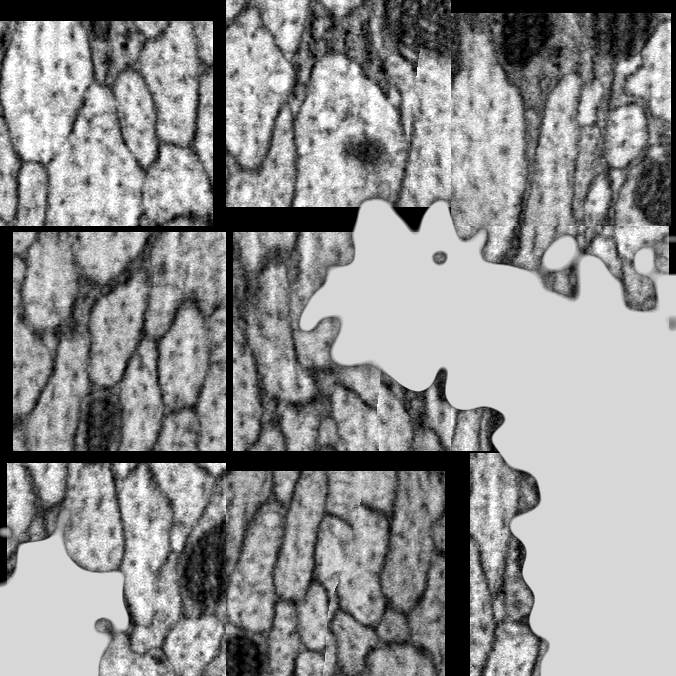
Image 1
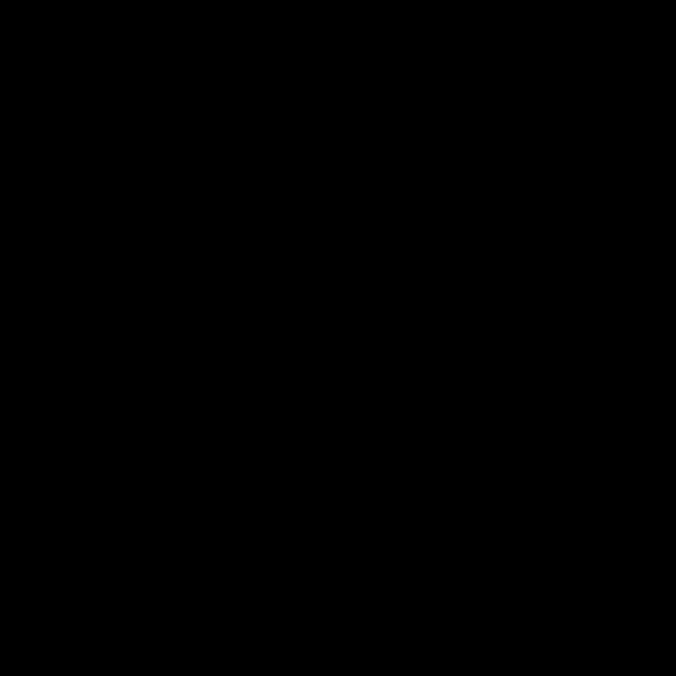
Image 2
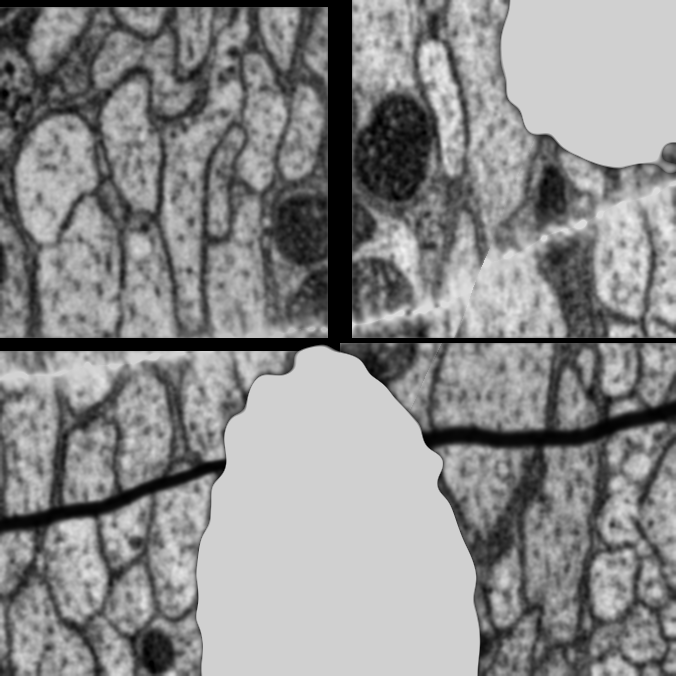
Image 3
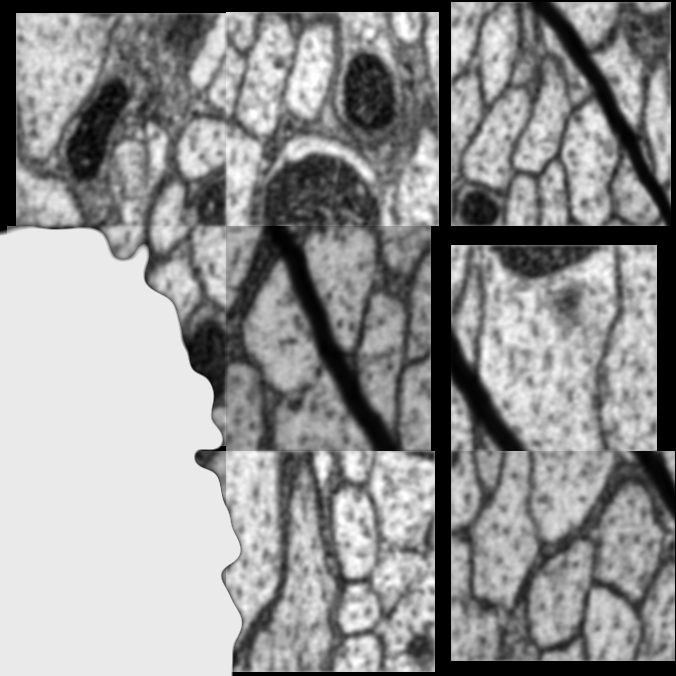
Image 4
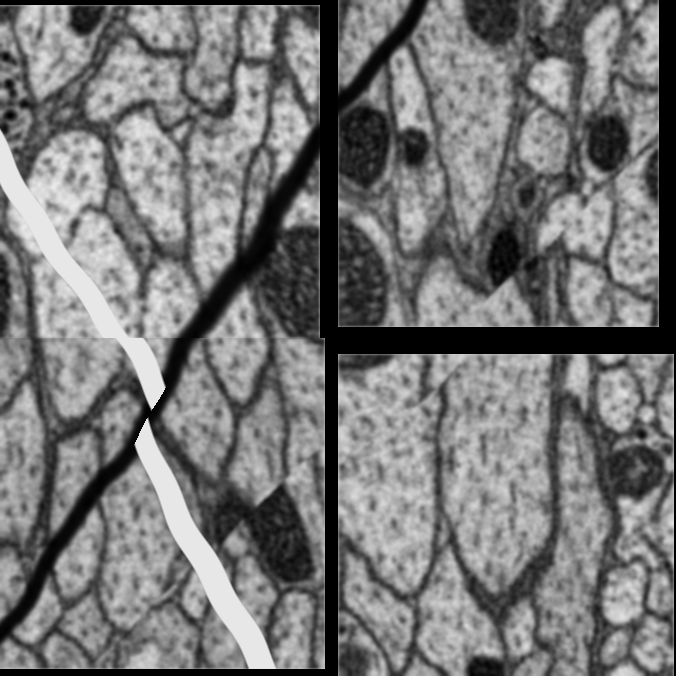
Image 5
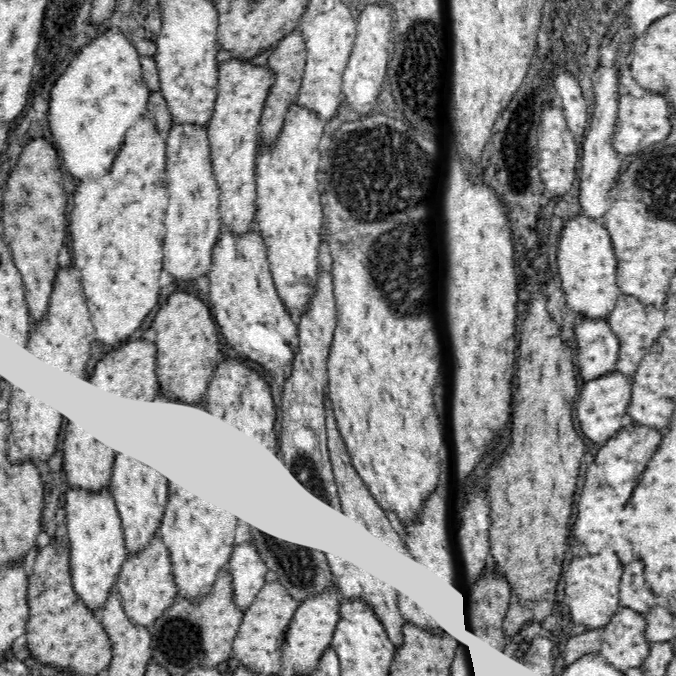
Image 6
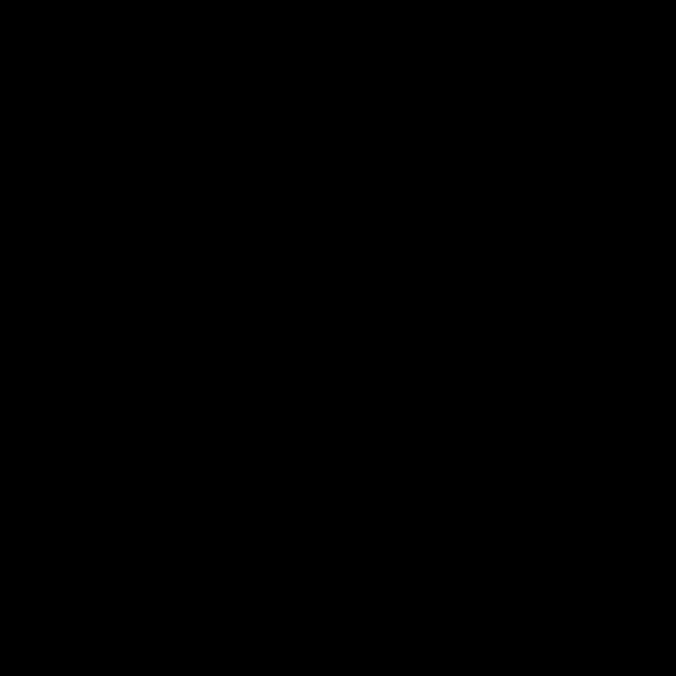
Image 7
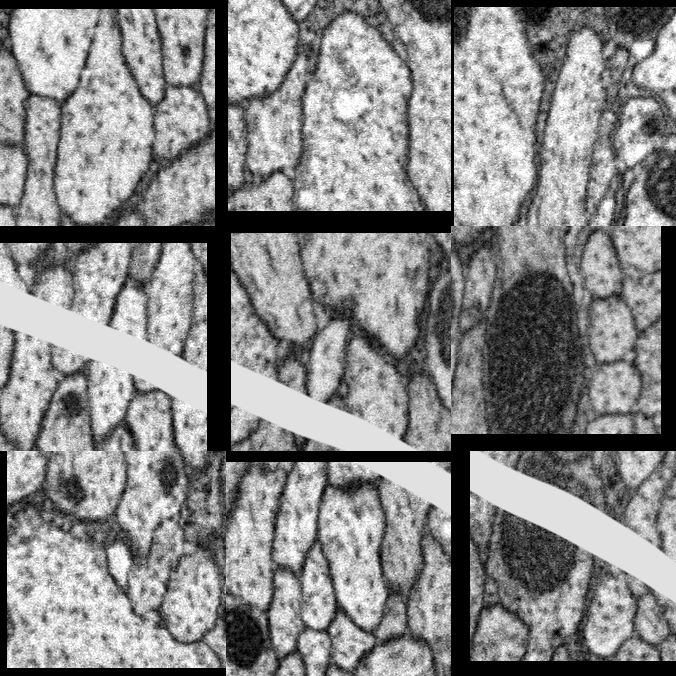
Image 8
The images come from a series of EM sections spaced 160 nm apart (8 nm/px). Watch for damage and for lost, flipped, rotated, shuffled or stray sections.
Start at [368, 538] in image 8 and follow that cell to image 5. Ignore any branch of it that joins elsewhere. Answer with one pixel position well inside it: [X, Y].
[358, 674]

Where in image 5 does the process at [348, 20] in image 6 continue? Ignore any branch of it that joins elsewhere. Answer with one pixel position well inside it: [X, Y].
[292, 136]

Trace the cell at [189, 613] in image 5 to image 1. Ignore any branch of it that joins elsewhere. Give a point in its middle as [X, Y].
[302, 422]

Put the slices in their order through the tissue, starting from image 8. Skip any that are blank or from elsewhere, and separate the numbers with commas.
8, 1, 4, 6, 3, 5

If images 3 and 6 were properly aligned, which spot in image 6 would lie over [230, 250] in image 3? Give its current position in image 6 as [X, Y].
[285, 199]

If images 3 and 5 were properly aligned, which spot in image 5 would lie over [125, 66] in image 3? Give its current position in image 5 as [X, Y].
[138, 59]

